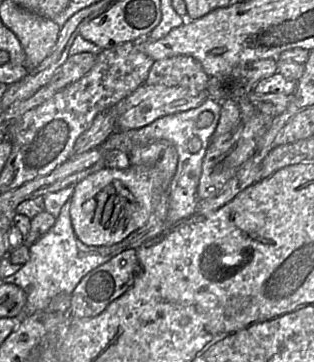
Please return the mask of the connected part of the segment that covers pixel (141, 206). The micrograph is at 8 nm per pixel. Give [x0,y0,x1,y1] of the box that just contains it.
[70,166,158,246]

